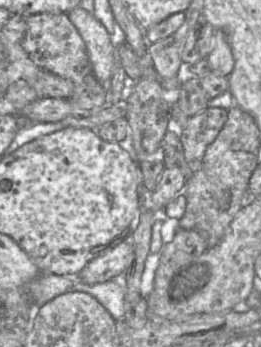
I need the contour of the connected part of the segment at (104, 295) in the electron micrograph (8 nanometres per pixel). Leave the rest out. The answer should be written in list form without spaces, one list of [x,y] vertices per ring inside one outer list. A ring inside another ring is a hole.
[[[114,279],[96,284],[75,281],[72,291],[86,292],[96,298],[111,314],[115,322],[124,319],[125,292]]]

